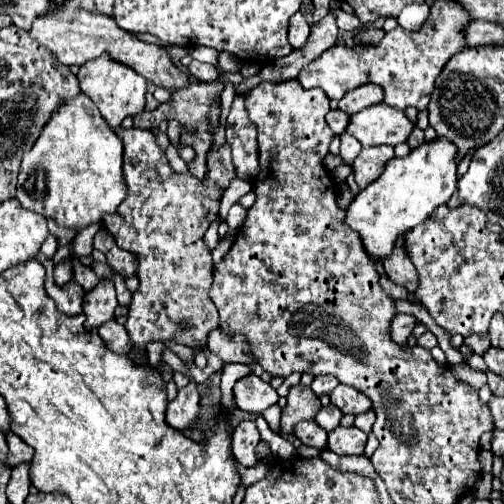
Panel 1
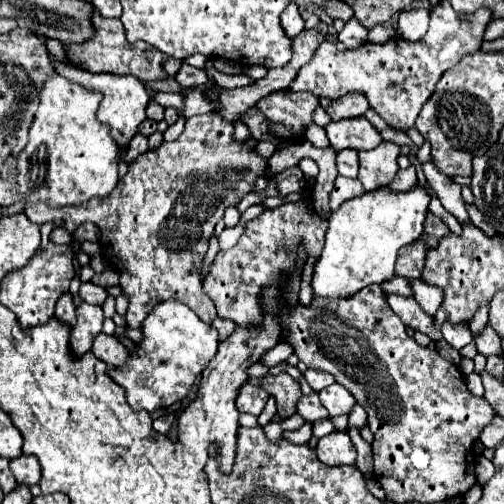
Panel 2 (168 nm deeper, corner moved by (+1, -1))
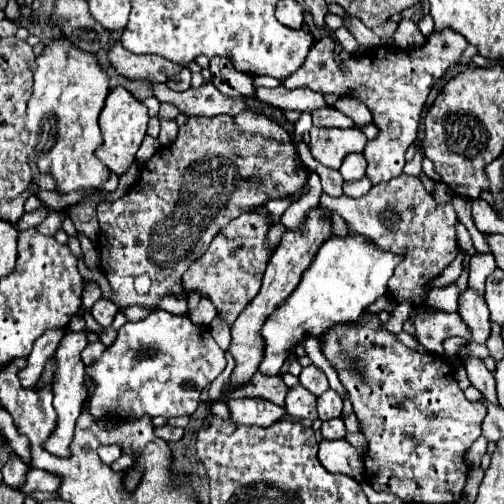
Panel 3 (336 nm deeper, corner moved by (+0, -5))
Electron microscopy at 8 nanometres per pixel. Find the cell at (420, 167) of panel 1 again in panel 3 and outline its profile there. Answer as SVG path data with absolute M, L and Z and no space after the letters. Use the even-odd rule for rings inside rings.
M361 235L327 239L315 253L291 297L287 297L283 307L263 325L263 359L259 371L263 375L279 375L291 351L305 337L323 337L335 325L357 321L379 295L387 293L387 281L399 261L401 255L379 251Z

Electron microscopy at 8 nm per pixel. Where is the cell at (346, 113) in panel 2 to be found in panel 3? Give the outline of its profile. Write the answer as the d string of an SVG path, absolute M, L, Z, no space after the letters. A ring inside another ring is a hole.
M325 107L325 109L315 109L313 111L313 125L315 127L339 127L339 129L347 129L347 127L355 127L355 123L347 117L347 115L343 115L343 113L339 113L337 109L333 109L333 107Z

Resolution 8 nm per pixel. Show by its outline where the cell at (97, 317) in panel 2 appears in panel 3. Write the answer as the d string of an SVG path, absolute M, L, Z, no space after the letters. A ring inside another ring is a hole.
M69 331L59 347L57 347L57 369L55 369L55 377L51 383L51 391L53 391L53 407L57 411L57 425L53 429L53 433L49 435L49 439L43 443L45 451L49 451L55 457L69 457L69 443L73 439L73 429L75 429L75 421L81 415L81 405L85 401L87 395L87 387L85 387L85 365L81 361L81 351L87 345L87 331L81 333L73 333Z

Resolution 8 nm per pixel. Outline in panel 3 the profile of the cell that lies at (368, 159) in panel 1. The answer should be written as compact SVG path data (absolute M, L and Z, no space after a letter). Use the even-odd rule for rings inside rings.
M443 31L443 33L431 33L427 37L427 43L421 49L403 51L395 47L379 47L373 51L363 53L359 59L349 57L345 61L345 69L341 69L335 63L335 40L331 37L321 37L311 47L303 67L299 71L291 73L283 85L287 89L297 87L309 87L317 93L335 93L339 97L355 97L367 105L367 109L373 115L373 123L379 129L379 135L367 143L363 155L367 159L367 177L373 185L389 181L393 177L399 177L403 173L405 165L405 151L417 137L417 125L421 109L427 101L427 95L431 93L433 85L441 75L459 61L461 53L467 47L467 41L455 33L455 31Z

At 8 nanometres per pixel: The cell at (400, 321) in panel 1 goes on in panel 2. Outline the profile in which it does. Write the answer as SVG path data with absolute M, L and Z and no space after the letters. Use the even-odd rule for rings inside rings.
M388 295L388 305L394 309L394 313L402 319L402 323L406 327L412 327L414 331L426 333L432 341L438 341L442 337L442 333L432 327L432 317L426 315L412 297L404 299L400 295Z

